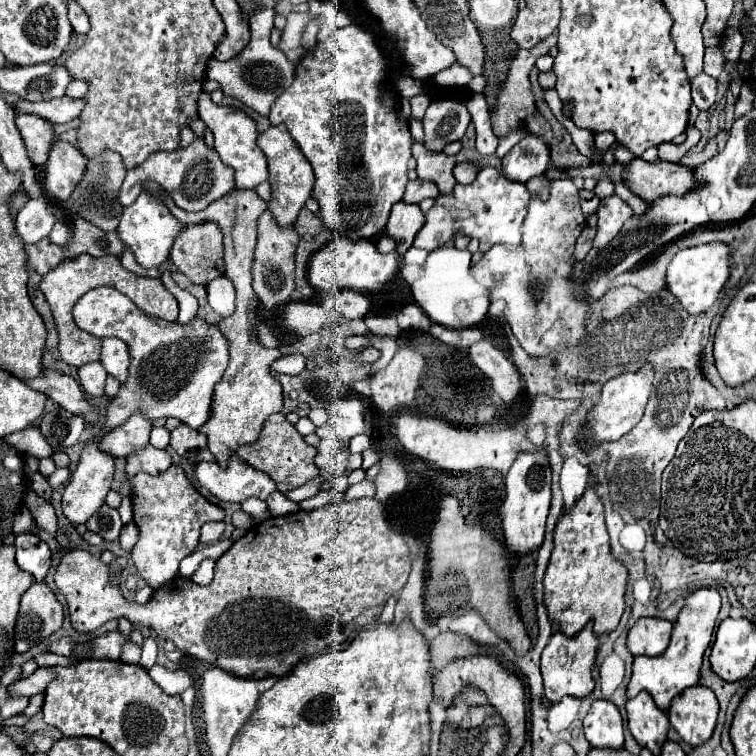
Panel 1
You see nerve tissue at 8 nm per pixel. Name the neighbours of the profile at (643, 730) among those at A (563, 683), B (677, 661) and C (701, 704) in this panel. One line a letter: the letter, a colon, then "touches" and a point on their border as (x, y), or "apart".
A: apart
B: touches (652, 699)
C: touches (668, 718)

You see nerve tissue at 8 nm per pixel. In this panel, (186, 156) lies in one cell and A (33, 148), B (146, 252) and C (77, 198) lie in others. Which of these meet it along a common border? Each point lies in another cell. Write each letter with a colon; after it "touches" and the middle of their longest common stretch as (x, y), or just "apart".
A: apart
B: touches (134, 199)
C: touches (120, 189)

